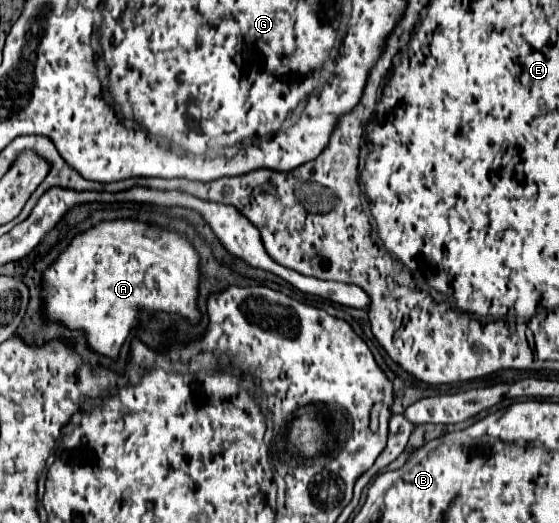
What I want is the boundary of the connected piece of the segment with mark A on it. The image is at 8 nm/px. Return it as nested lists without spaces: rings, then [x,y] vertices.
[[[131,219],[107,221],[85,231],[83,235],[77,235],[71,245],[43,273],[45,315],[53,321],[63,321],[65,325],[69,325],[69,329],[83,329],[93,351],[115,359],[131,327],[135,325],[137,307],[149,313],[169,311],[180,317],[187,317],[191,323],[197,323],[199,309],[195,279],[199,279],[199,255],[185,235],[169,229],[145,227],[139,221]]]

